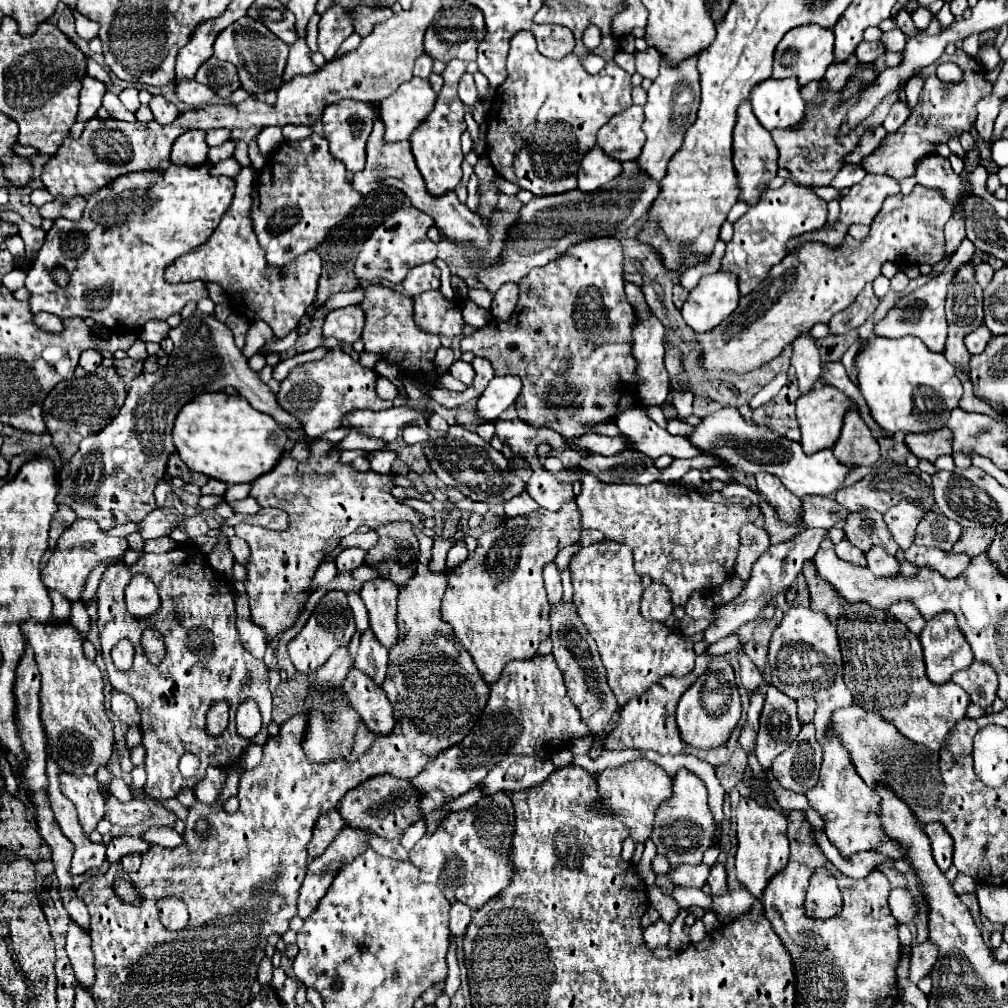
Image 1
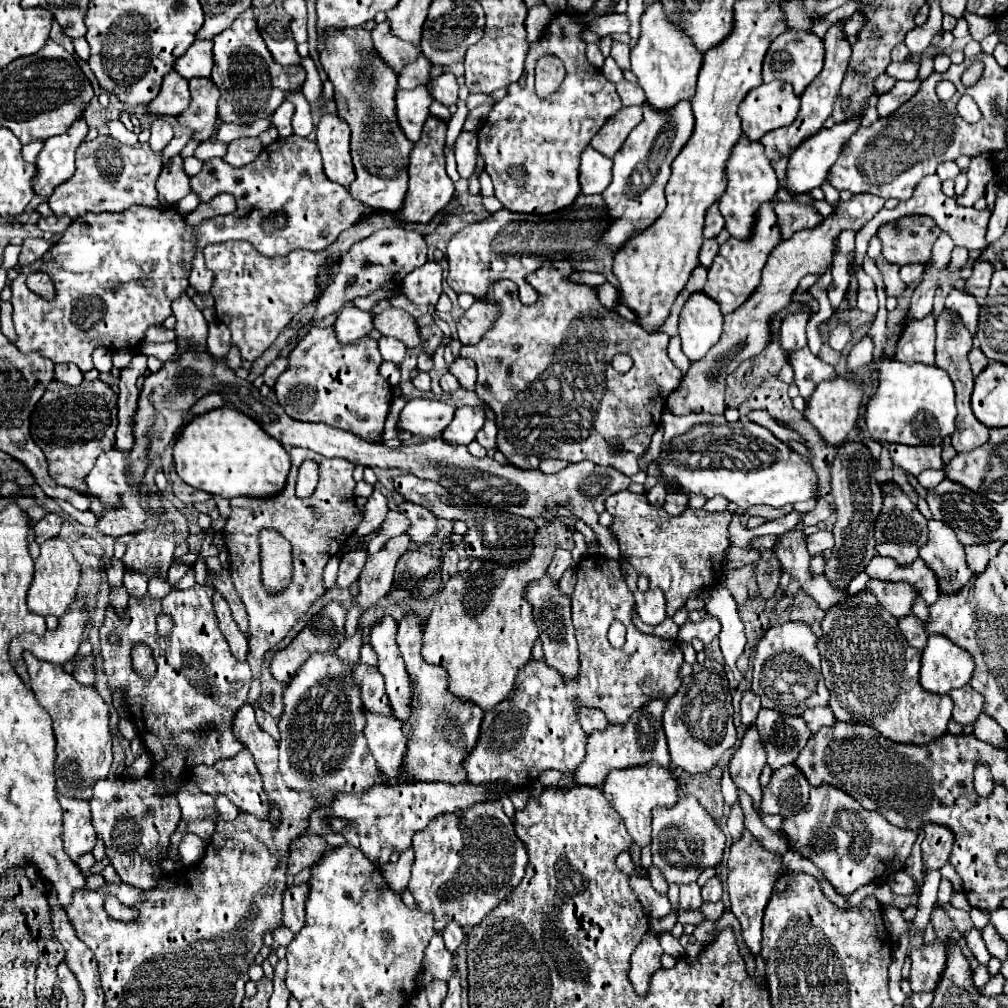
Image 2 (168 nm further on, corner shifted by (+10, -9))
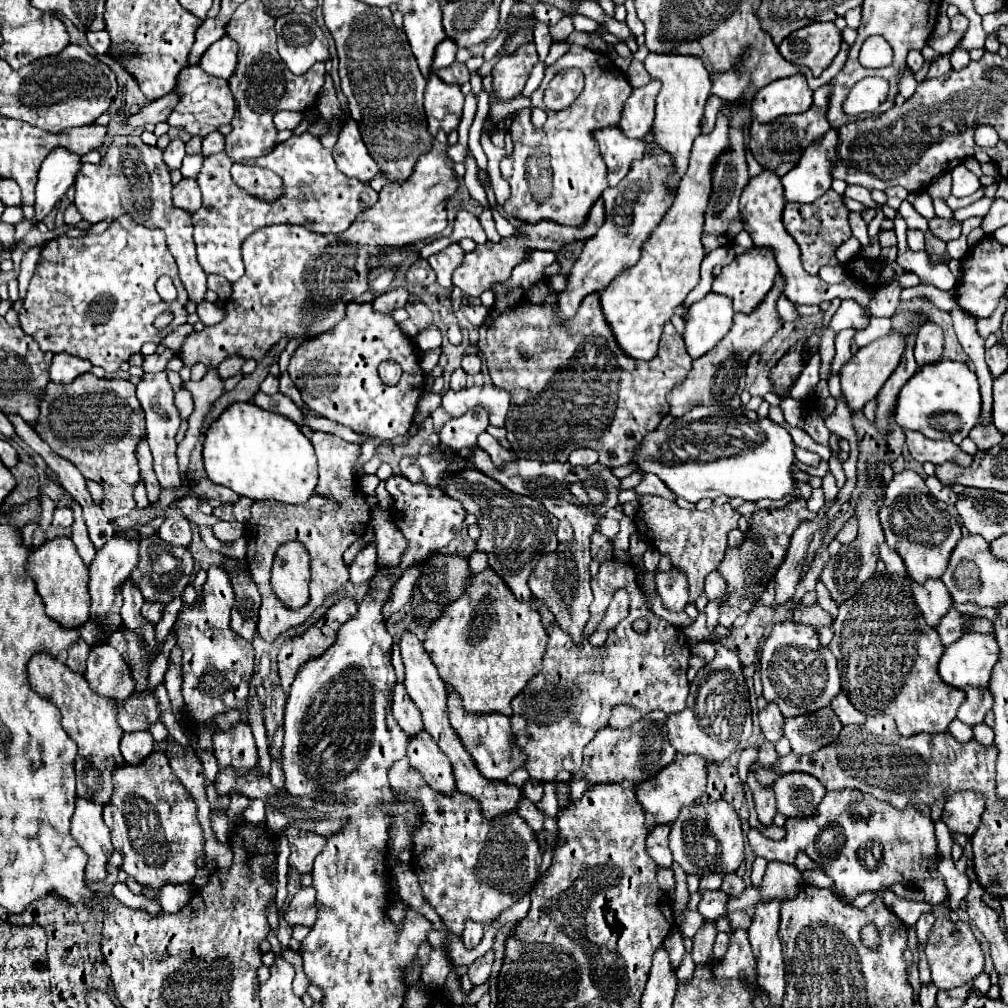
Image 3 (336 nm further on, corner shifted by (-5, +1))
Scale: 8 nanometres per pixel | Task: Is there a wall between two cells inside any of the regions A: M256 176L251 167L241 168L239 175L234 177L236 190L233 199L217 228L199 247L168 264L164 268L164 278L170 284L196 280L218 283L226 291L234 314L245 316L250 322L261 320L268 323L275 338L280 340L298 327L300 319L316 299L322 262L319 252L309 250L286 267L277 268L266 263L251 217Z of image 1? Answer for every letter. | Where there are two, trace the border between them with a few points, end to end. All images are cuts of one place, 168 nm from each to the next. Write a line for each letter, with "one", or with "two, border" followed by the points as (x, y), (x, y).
A: one

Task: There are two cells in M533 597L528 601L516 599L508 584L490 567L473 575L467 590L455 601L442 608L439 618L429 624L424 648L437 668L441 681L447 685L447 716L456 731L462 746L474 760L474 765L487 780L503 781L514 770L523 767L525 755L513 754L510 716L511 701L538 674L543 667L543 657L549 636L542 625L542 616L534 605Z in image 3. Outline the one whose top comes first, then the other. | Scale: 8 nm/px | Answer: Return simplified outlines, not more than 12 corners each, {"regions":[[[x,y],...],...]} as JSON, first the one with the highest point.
{"regions":[[[492,568],[424,648],[465,713],[513,713],[549,636]],[[446,692],[448,721],[484,778],[523,767],[510,717],[465,713]]]}

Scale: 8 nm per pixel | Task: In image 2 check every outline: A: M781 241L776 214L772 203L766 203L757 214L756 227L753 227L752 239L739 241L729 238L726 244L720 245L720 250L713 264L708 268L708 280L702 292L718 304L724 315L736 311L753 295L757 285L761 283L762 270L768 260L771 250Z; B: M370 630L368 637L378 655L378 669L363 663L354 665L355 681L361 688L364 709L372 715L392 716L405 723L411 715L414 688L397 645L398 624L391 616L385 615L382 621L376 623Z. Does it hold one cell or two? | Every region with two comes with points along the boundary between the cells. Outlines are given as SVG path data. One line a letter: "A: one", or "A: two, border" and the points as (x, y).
A: one
B: two, border (378, 668), (382, 675), (386, 695), (394, 716)

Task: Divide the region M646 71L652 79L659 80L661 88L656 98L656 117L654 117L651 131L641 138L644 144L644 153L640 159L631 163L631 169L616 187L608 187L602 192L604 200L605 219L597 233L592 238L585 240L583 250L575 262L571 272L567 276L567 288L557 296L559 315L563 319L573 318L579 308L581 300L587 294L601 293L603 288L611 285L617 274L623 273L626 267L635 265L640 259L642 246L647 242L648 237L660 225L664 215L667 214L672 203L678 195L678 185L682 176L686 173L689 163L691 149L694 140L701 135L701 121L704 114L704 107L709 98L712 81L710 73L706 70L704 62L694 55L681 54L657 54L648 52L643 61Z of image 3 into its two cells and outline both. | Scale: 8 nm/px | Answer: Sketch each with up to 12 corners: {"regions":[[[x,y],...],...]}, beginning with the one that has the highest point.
{"regions":[[[648,52],[661,88],[651,132],[675,159],[672,187],[701,135],[712,81],[694,55]],[[644,153],[602,192],[605,219],[557,296],[573,318],[640,259],[678,195],[675,159]]]}

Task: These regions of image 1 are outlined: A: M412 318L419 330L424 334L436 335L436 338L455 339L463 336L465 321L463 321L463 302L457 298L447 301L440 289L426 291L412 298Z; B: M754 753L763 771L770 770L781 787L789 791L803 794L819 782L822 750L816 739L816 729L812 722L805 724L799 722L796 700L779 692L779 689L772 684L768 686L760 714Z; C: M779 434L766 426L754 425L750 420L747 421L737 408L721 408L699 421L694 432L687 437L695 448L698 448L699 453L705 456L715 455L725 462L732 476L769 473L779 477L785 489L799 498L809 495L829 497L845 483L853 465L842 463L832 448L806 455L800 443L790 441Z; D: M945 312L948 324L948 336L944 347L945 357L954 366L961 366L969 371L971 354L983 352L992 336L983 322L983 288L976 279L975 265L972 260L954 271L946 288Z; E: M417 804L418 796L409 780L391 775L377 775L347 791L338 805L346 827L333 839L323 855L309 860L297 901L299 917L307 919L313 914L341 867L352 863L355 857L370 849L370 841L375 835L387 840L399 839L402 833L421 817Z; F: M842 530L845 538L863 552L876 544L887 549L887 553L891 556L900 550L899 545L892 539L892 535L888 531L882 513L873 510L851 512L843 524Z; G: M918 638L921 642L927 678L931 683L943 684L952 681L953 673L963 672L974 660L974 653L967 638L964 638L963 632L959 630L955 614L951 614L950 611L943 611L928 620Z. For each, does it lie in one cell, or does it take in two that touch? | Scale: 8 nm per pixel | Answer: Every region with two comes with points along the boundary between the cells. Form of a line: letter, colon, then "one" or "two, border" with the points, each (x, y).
A: one
B: two, border (802, 724), (788, 747), (772, 762), (770, 769)
C: one
D: two, border (983, 324), (981, 323), (963, 338), (964, 347), (970, 354)
E: two, border (346, 826), (366, 827), (376, 834)
F: one
G: one

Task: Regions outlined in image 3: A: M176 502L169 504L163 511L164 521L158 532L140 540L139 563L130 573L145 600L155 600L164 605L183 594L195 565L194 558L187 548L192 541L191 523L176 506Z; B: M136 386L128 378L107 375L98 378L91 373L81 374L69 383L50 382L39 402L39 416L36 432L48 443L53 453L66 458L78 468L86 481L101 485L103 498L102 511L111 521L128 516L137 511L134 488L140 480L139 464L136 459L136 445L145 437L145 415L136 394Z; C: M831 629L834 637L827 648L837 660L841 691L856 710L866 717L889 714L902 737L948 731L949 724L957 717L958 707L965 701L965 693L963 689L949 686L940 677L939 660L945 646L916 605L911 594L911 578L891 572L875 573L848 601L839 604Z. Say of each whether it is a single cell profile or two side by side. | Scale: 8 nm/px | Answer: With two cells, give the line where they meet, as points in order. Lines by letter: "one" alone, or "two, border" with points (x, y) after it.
A: two, border (156, 533), (170, 544), (184, 545), (186, 547)
B: one
C: one

